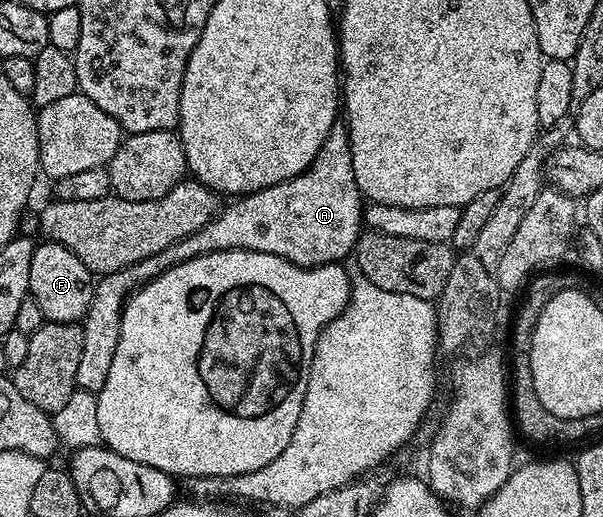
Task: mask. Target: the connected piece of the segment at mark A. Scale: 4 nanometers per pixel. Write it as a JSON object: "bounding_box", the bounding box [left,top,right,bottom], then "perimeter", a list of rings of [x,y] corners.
{"bounding_box":[75,119,363,393],"perimeter":[[[339,119],[327,131],[327,139],[323,139],[323,147],[319,147],[319,155],[299,175],[289,181],[275,183],[266,189],[238,196],[229,206],[222,208],[199,231],[179,239],[179,243],[171,243],[163,251],[143,259],[126,269],[104,274],[94,284],[91,307],[83,318],[83,355],[79,359],[79,367],[75,371],[77,389],[98,393],[107,383],[107,374],[111,371],[111,362],[115,360],[115,347],[119,347],[119,331],[121,330],[121,312],[131,294],[142,285],[153,281],[162,273],[187,259],[195,259],[200,253],[214,253],[228,249],[246,249],[247,251],[263,251],[267,255],[279,255],[279,259],[287,259],[304,269],[313,269],[316,265],[332,265],[344,262],[345,256],[352,254],[357,248],[357,239],[363,232],[363,198],[359,191],[359,183],[355,183],[355,167],[351,164],[351,139],[349,126]]]}

